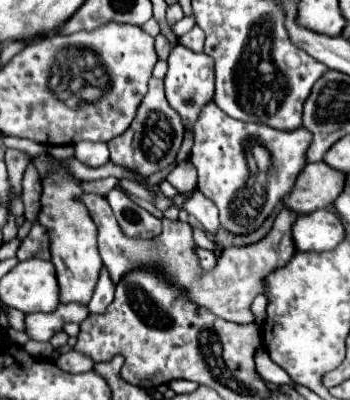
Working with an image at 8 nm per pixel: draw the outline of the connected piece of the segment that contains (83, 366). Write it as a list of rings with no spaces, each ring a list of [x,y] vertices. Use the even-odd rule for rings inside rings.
[[[67,352],[67,354],[61,354],[59,360],[55,362],[63,372],[71,372],[71,374],[79,374],[79,372],[89,372],[93,370],[93,362],[91,358],[85,358],[85,354],[81,356],[79,352]]]

